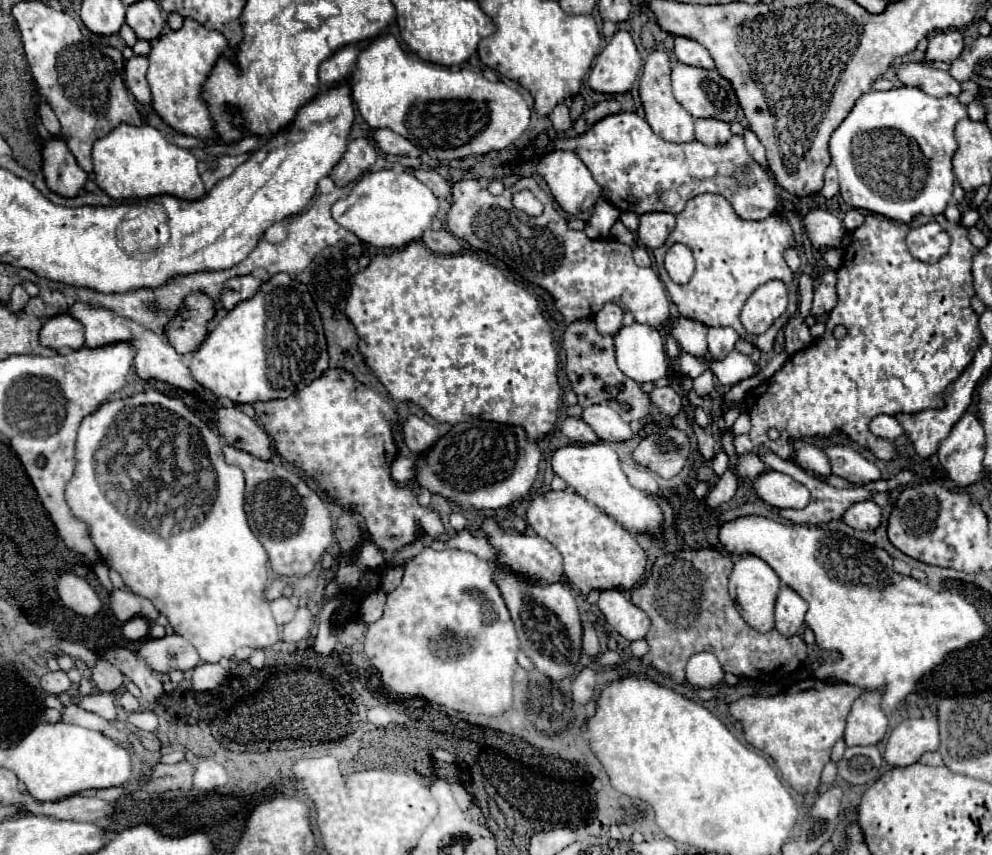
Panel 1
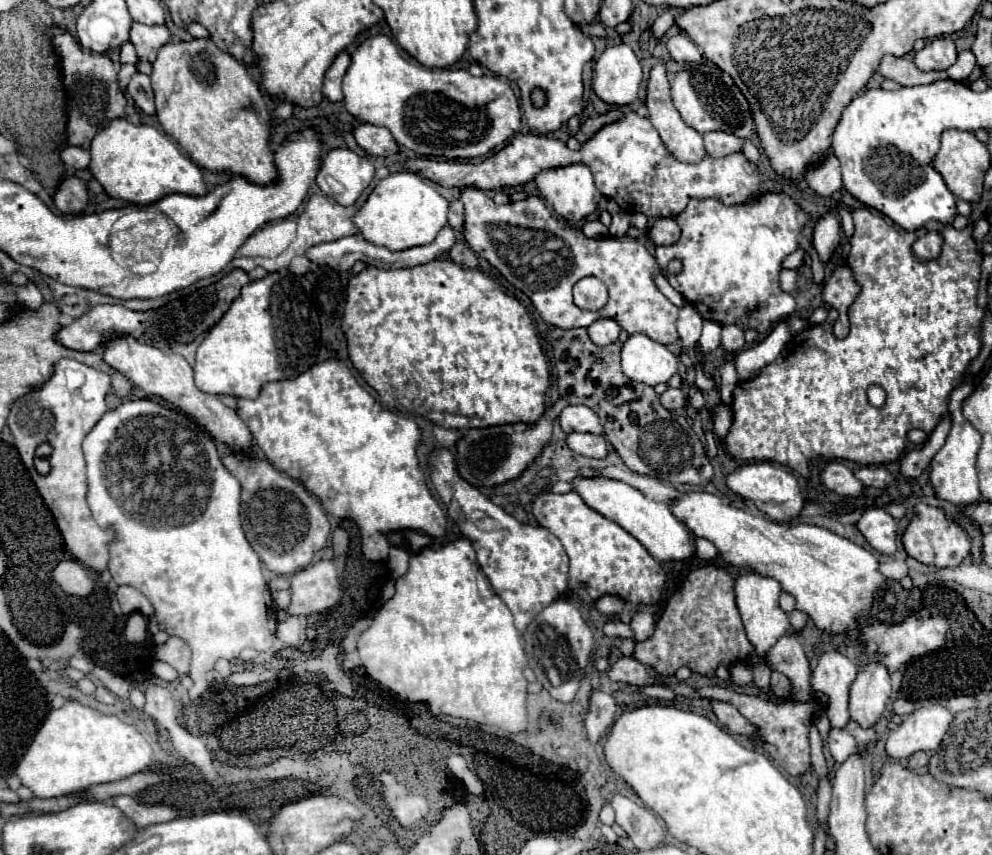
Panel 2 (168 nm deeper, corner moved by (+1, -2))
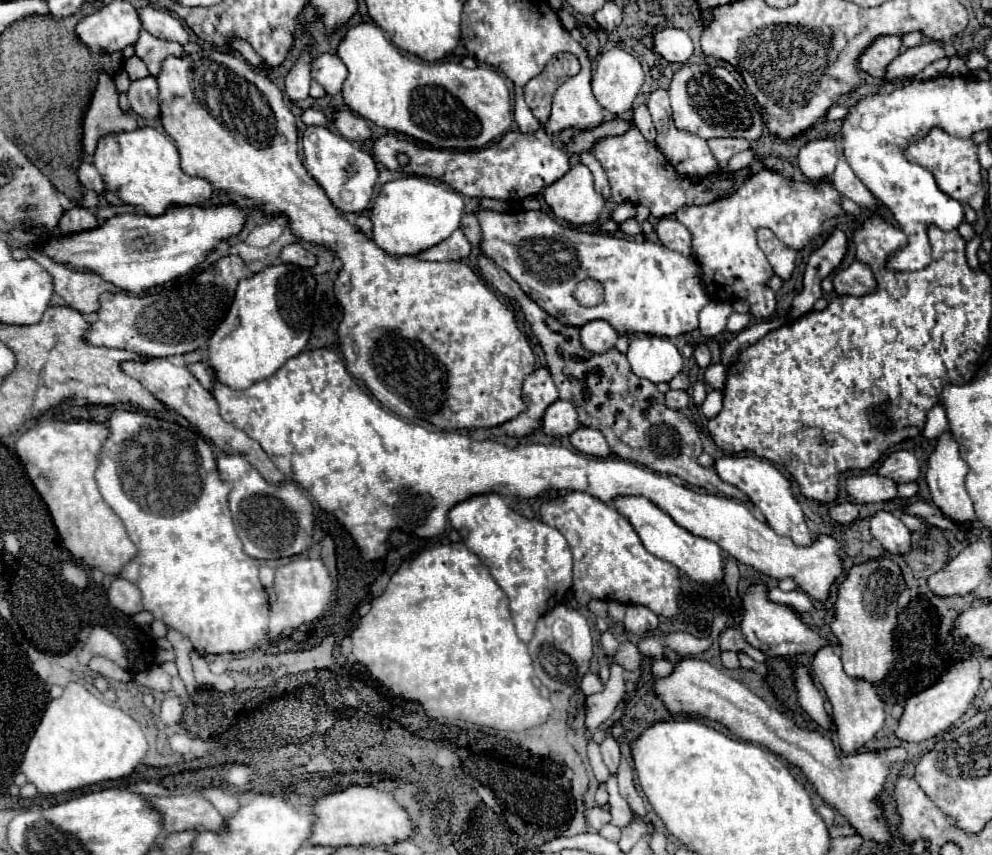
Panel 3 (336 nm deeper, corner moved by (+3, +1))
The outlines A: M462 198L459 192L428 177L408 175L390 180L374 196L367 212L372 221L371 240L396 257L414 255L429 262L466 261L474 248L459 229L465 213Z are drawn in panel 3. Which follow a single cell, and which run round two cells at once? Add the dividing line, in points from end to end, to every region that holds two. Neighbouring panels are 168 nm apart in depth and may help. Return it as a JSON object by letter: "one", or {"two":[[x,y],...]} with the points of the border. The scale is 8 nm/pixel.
{"A":{"two":[[458,229],[452,231],[441,241],[422,249],[414,255]]}}

